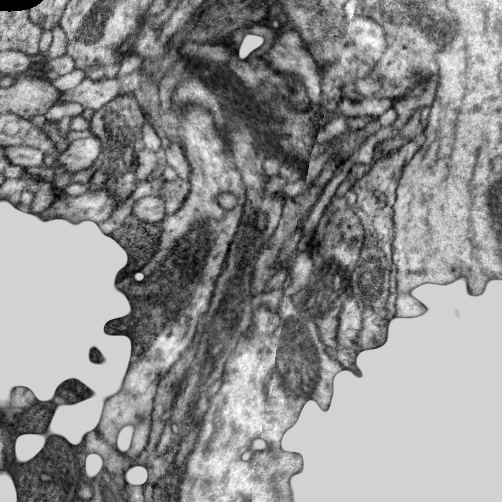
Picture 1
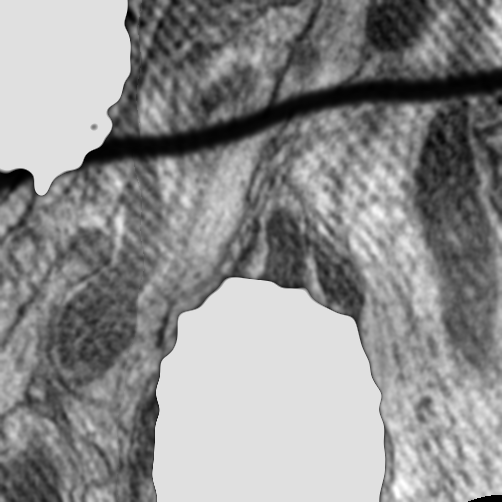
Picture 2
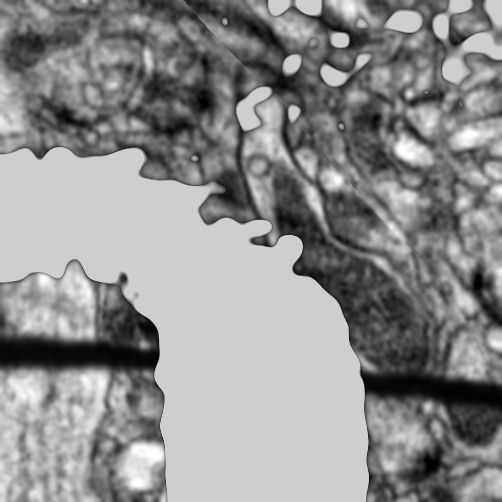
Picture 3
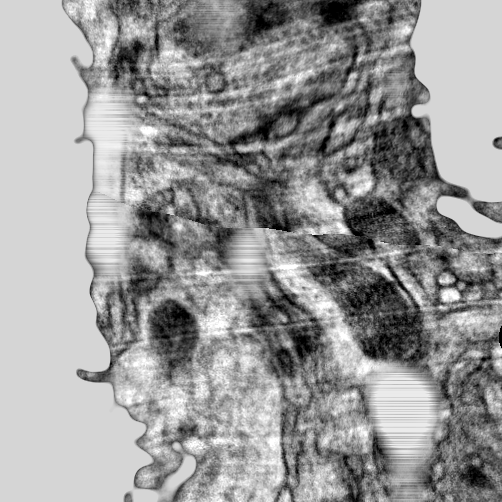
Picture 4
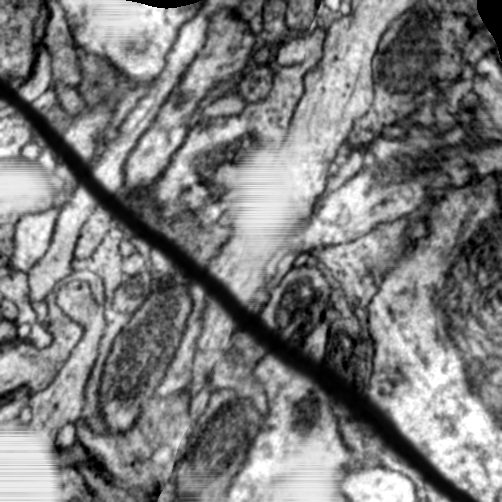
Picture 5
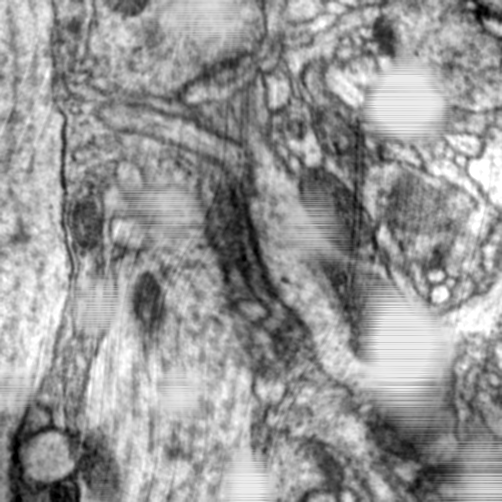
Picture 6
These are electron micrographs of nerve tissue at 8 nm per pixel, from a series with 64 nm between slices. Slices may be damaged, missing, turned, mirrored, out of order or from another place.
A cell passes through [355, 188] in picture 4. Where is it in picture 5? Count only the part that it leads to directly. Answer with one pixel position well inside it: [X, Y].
[131, 266]

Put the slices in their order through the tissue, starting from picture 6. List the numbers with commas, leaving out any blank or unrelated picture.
6, 4, 1, 3, 2, 5

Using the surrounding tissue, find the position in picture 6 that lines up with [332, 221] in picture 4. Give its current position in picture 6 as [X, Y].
[290, 197]

